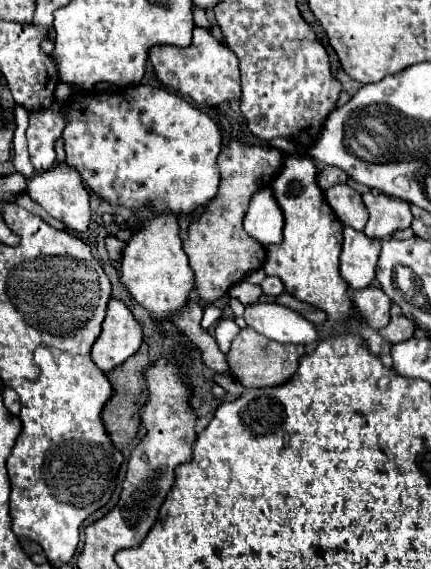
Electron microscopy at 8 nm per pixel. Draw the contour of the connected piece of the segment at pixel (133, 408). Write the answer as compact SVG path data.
M143 342L141 348L137 350L137 354L133 354L121 366L107 372L107 378L113 384L115 394L103 408L103 422L105 422L105 428L117 448L125 448L127 444L131 444L137 438L139 428L141 428L141 408L145 406L145 400L147 400L147 392L145 392L145 388L141 388L145 384L143 372L145 372L145 368L149 368L149 352L147 350L149 350L149 346L147 346L147 342Z

